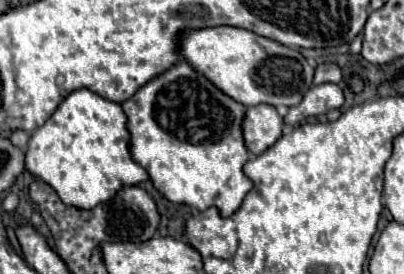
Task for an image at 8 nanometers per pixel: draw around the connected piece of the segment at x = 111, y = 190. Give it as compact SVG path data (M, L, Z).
M78 89L72 91L56 109L56 113L42 125L38 127L30 141L28 141L28 151L26 151L26 169L52 185L58 193L58 197L66 205L74 205L78 209L94 209L100 203L116 197L120 187L128 185L140 185L148 181L148 173L132 161L130 153L130 133L126 127L128 119L122 111L122 107L114 101L108 101L88 89Z

